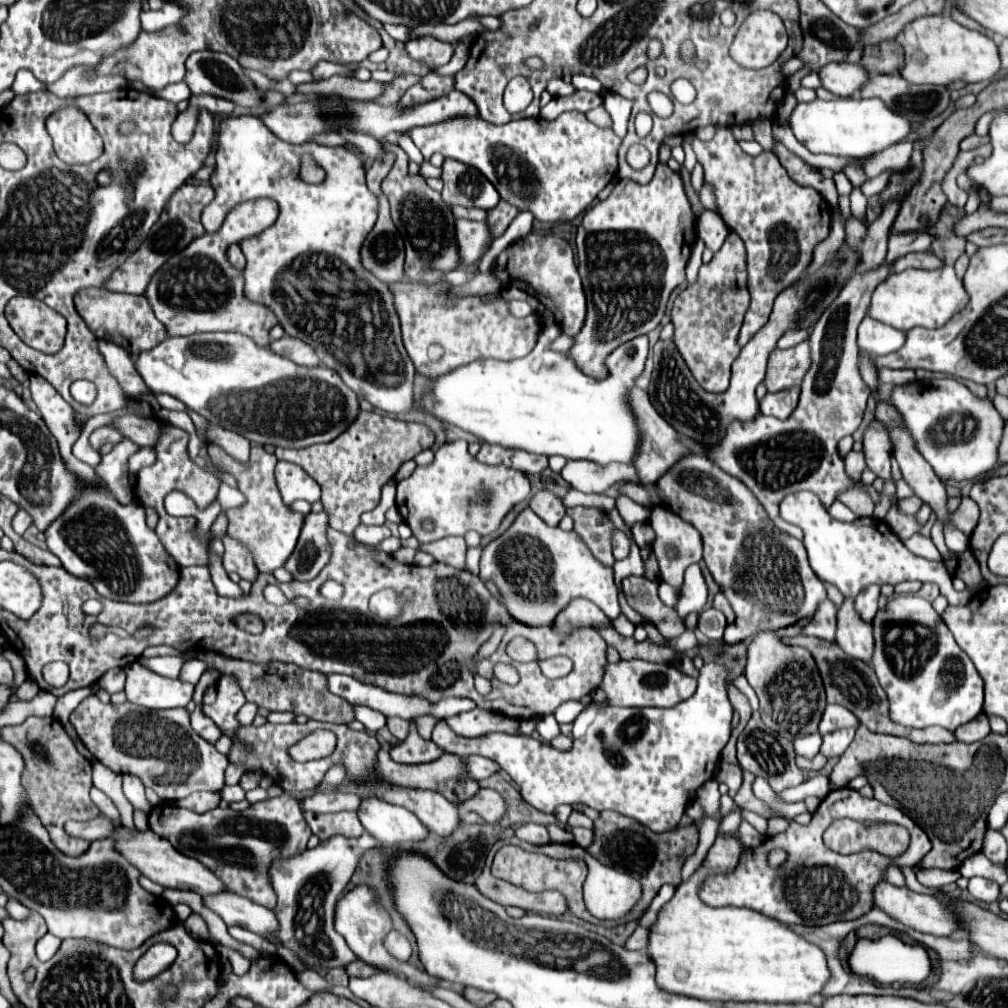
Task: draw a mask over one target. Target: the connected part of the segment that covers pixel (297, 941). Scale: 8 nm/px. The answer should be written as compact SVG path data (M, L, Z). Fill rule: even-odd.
M368 832L360 838L332 836L312 850L272 864L270 878L278 896L278 904L274 908L280 922L278 938L288 944L288 948L292 948L308 966L322 964L322 968L336 968L356 960L356 954L346 946L346 940L334 930L334 908L356 872L362 854L376 846L378 842Z

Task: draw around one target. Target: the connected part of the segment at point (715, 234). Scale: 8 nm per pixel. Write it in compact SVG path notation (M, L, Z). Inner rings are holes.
M702 212L696 222L696 234L710 250L716 252L728 236L728 226L716 212Z

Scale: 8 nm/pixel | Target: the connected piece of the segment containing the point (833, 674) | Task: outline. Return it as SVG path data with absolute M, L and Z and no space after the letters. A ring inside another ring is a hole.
M796 636L796 638L784 638L784 640L788 644L804 646L806 650L812 652L812 656L814 656L814 660L818 664L818 670L820 670L820 674L824 678L824 686L826 686L826 694L828 694L830 704L846 706L860 720L860 724L866 726L872 732L904 736L908 740L912 740L912 728L898 726L888 718L888 698L886 698L886 692L882 690L882 686L878 684L872 666L868 666L868 664L864 664L860 660L856 660L856 662L848 660L848 656L834 642L818 640L818 638L812 638L812 636Z

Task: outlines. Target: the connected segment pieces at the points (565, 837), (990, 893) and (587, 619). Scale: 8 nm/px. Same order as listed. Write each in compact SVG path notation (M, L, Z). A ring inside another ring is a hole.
M550 824L548 830L550 830L552 842L572 842L572 834L568 834L568 832L566 832L564 828L560 828L558 824Z
M970 878L968 892L980 902L994 902L1000 896L1000 886L984 878Z
M576 598L574 602L570 602L558 616L554 622L554 632L558 634L572 634L576 628L594 628L594 630L604 630L608 628L612 622L608 616L604 616L602 610L598 610L598 606L594 606L592 602L584 600L584 598Z

